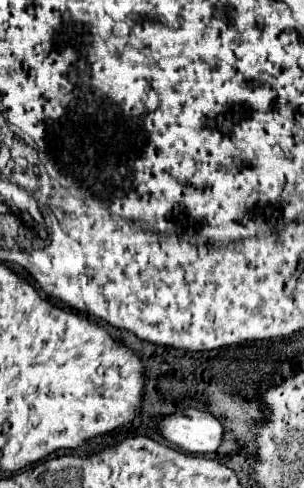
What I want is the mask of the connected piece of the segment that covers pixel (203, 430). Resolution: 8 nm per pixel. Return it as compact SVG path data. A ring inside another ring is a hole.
M195 408L177 410L175 414L161 418L157 428L165 440L191 454L215 452L223 438L223 426L219 420L209 412Z

